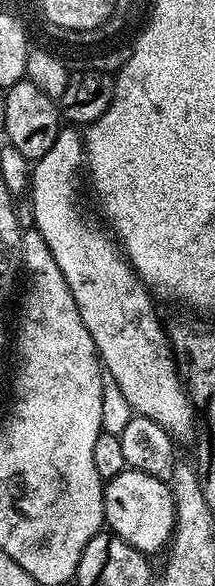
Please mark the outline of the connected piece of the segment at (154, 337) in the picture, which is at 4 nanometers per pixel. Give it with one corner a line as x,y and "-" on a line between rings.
62,128
61,134
55,139
55,143
51,143
51,151
47,151
47,155
43,155
43,159
39,159
32,166
33,169
33,221
32,228
39,231
39,235
43,235
43,243
47,243
47,247
51,251
51,255
55,255
55,263
59,263
59,271
63,271
63,279
67,279
67,287
71,287
71,295
75,295
75,307
79,307
79,311
83,315
83,323
87,323
87,331
91,331
91,339
97,348
97,356
100,357
104,372
107,374
108,380
117,384
117,392
123,395
123,399
129,404
130,410
138,417
146,417
155,423
159,423
159,427
163,427
163,431
167,431
174,442
181,443
185,441
193,433
193,421
195,425
195,406
192,396
183,380
183,374
179,368
179,362
174,354
171,344
170,334
165,334
165,329
161,326
161,321
157,318
157,313
153,310
153,301
155,297
147,288
144,281
133,272
132,265
123,256
120,248
108,236
104,237
97,229
92,229
87,222
81,218
81,213
77,210
77,172
83,169
83,137
76,128

